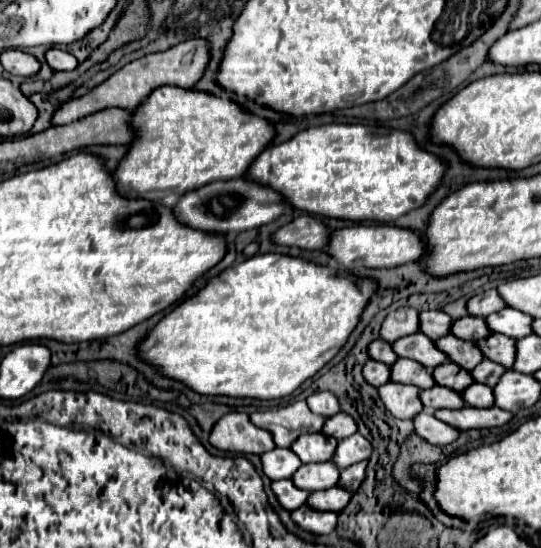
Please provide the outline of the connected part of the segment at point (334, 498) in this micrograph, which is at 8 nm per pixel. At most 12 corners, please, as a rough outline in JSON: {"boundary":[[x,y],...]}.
{"boundary":[[347,490],[311,492],[305,506],[339,512],[347,506]]}

